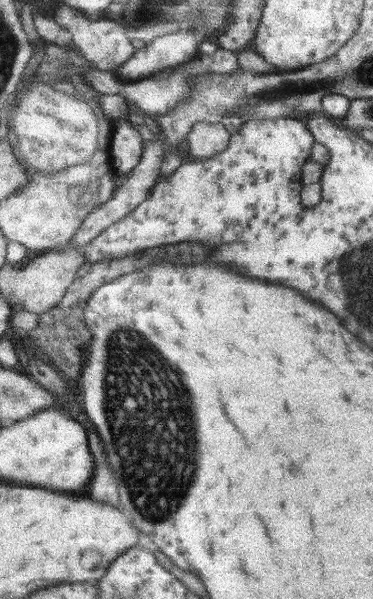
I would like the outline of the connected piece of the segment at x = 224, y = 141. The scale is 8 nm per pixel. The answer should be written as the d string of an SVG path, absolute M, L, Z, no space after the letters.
M200 121L194 124L193 131L187 137L189 153L196 160L205 161L228 148L231 139L232 134L222 122Z

